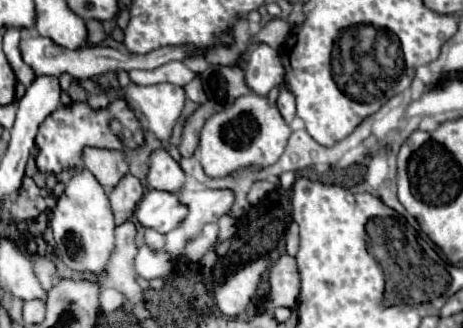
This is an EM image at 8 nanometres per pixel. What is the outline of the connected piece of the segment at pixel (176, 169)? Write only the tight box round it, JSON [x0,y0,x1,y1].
[147,148,185,192]

